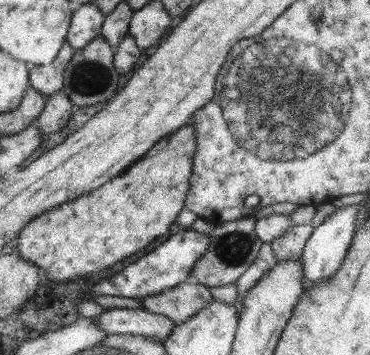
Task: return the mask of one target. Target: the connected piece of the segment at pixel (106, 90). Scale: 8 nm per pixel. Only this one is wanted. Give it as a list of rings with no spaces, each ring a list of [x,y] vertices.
[[[104,36],[96,38],[86,48],[79,49],[67,68],[65,91],[76,101],[77,106],[105,105],[119,94],[122,73],[115,65],[117,47]]]

